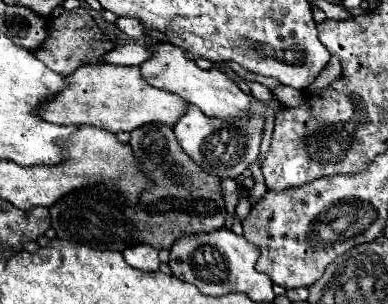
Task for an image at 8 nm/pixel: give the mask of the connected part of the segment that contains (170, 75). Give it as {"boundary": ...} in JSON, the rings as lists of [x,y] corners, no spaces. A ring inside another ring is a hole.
{"boundary":[[[168,42],[148,44],[148,50],[152,52],[150,58],[140,64],[142,78],[148,84],[154,84],[156,88],[164,88],[172,94],[178,94],[184,102],[198,106],[206,116],[214,116],[220,120],[234,120],[250,108],[252,96],[244,94],[222,70],[218,70],[218,68],[200,70],[192,60],[188,60],[184,56],[182,48],[174,48]]]}

